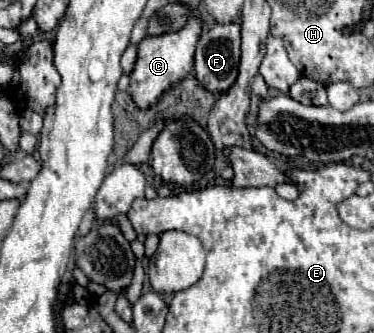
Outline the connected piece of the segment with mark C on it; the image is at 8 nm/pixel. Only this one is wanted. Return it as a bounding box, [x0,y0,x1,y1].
[129,16,201,108]

